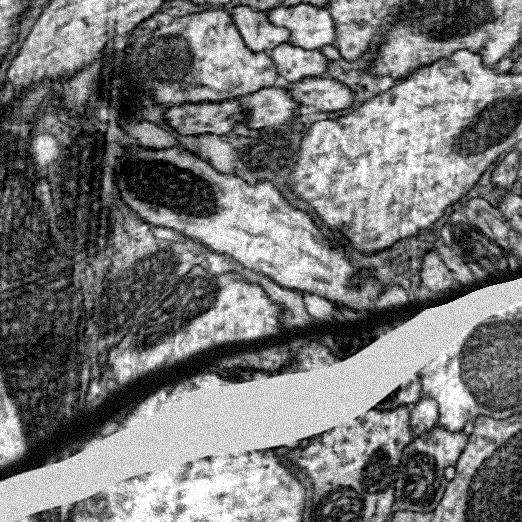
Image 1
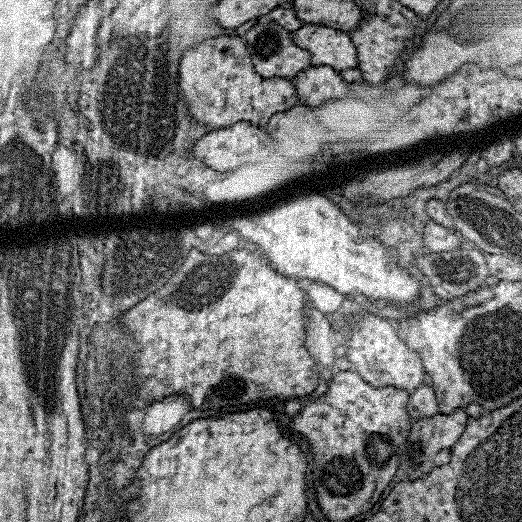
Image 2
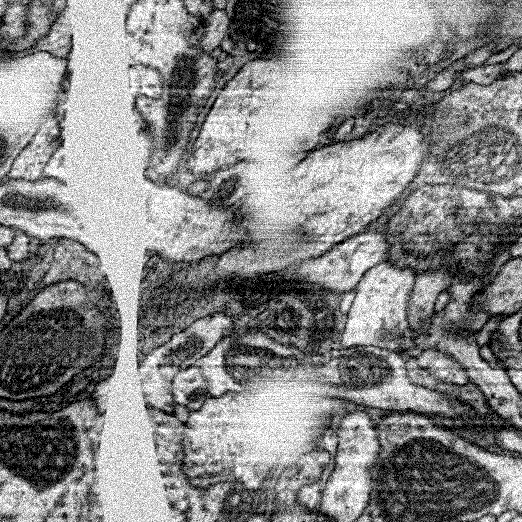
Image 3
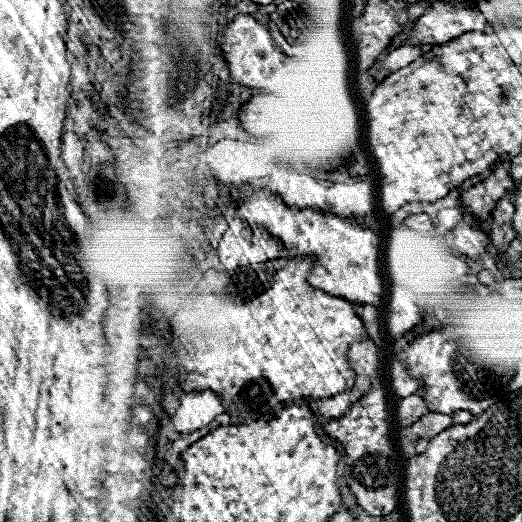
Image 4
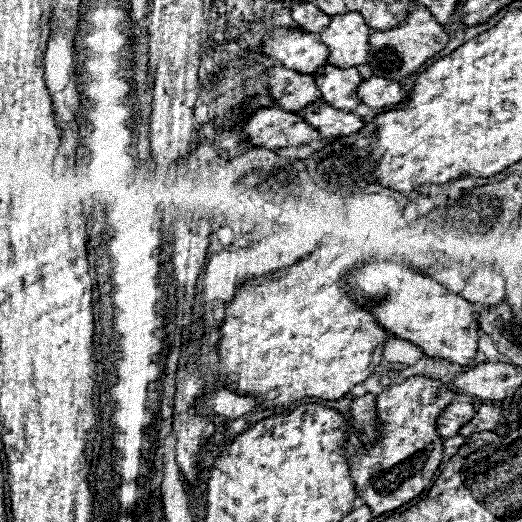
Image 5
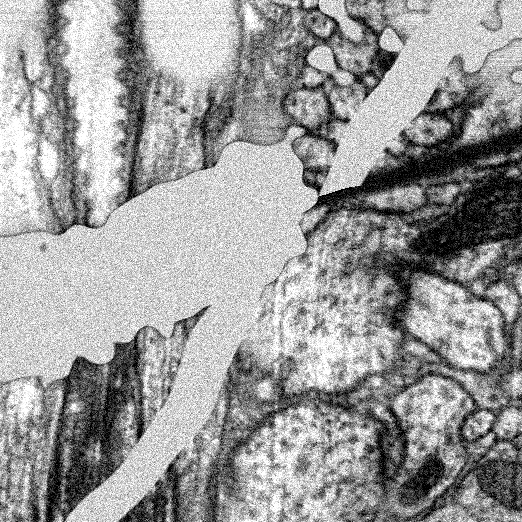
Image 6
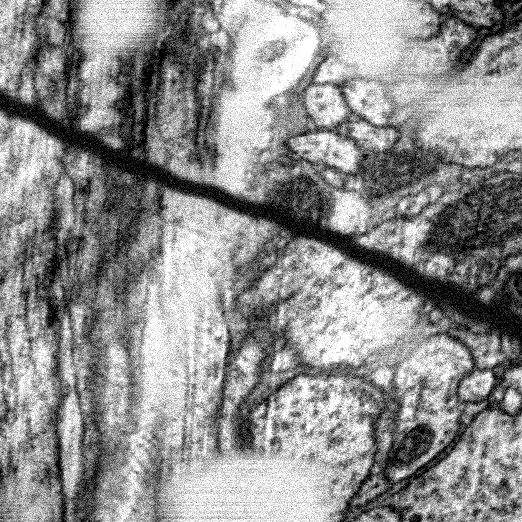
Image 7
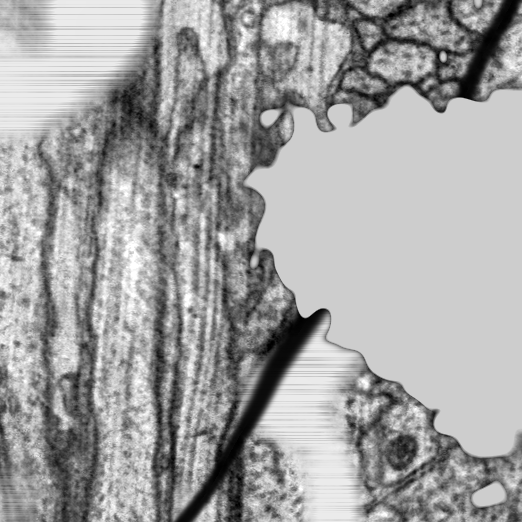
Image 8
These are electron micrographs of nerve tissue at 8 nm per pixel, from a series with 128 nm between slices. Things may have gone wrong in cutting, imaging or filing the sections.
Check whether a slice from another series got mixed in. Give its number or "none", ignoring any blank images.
3

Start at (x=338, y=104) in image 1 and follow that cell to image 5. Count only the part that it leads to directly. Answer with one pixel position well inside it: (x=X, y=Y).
(x=376, y=93)

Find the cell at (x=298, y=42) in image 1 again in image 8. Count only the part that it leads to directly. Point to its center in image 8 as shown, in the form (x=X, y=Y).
(x=395, y=62)

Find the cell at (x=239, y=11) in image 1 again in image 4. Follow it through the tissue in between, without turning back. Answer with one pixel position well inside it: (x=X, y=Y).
(x=302, y=31)

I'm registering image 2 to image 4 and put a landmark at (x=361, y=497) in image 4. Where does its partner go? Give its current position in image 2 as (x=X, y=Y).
(x=340, y=496)

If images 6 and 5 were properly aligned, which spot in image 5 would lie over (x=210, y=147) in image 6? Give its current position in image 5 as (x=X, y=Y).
(x=209, y=138)

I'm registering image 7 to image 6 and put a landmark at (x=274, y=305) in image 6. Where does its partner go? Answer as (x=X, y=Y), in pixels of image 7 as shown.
(x=280, y=293)

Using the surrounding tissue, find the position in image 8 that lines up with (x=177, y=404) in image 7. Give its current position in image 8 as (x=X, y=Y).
(x=188, y=438)

